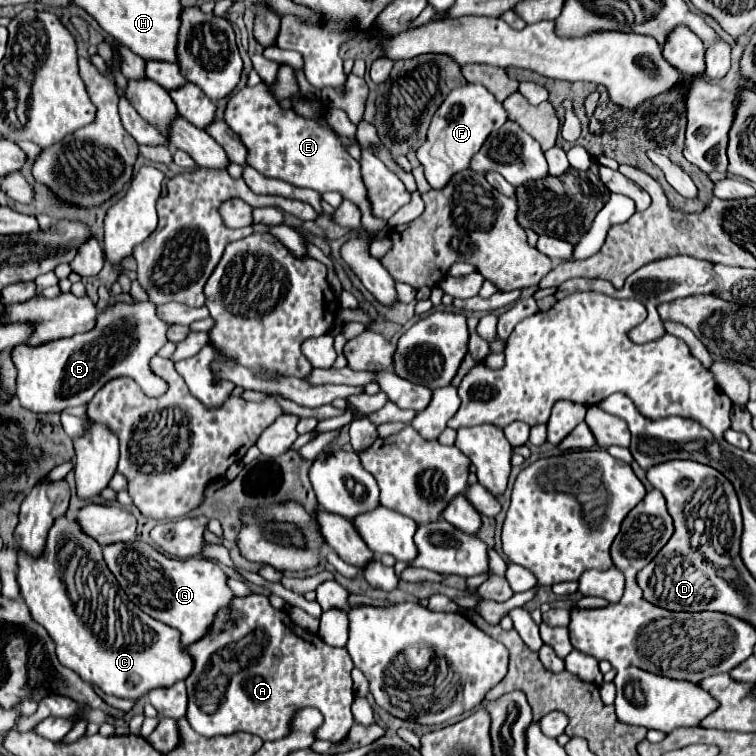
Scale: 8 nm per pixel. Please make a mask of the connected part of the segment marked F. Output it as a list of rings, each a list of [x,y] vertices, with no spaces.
[[[468,83],[464,87],[454,89],[434,113],[428,129],[428,137],[416,151],[430,187],[442,189],[452,175],[468,169],[472,155],[480,149],[486,137],[494,129],[500,129],[507,120],[508,114],[502,103],[496,101],[486,87],[478,83]]]

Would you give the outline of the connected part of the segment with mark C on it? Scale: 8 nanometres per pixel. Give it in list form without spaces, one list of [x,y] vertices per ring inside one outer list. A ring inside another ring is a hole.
[[[64,515],[64,517],[60,517],[60,519],[58,519],[58,521],[54,523],[54,527],[50,529],[50,533],[48,533],[48,543],[46,543],[46,549],[44,549],[44,553],[42,553],[42,555],[40,555],[38,559],[32,559],[32,557],[28,557],[26,553],[20,553],[20,555],[18,555],[18,585],[20,585],[20,593],[22,593],[22,597],[24,597],[24,601],[26,601],[26,605],[28,605],[28,609],[30,609],[30,615],[32,615],[32,619],[34,619],[36,623],[40,623],[40,625],[42,625],[42,627],[44,627],[44,629],[48,631],[48,635],[52,637],[52,641],[56,643],[56,655],[58,655],[58,659],[60,659],[60,663],[62,663],[64,667],[68,667],[68,669],[72,669],[72,671],[76,671],[76,673],[78,673],[78,675],[82,677],[82,681],[86,681],[86,683],[90,683],[90,685],[96,685],[96,687],[98,687],[98,689],[102,689],[102,691],[104,691],[106,695],[114,695],[114,697],[118,697],[118,699],[132,699],[132,701],[138,701],[138,699],[140,699],[142,695],[146,695],[146,693],[148,693],[148,691],[152,691],[152,689],[166,689],[168,685],[174,685],[176,681],[186,681],[186,677],[188,677],[188,673],[192,673],[192,657],[188,657],[188,651],[186,651],[186,647],[184,647],[184,645],[180,643],[180,631],[178,631],[178,629],[174,629],[174,627],[168,627],[168,625],[164,625],[164,623],[160,623],[160,621],[156,621],[156,619],[152,619],[150,615],[144,615],[144,613],[142,613],[142,611],[140,611],[140,609],[138,609],[138,607],[136,607],[136,605],[134,605],[134,603],[132,603],[132,601],[130,601],[130,599],[126,597],[126,593],[124,593],[122,589],[118,589],[118,583],[116,583],[116,579],[114,579],[114,575],[110,573],[110,569],[106,567],[106,563],[104,563],[104,561],[102,561],[100,557],[90,557],[90,561],[88,561],[88,565],[86,565],[86,567],[80,567],[80,561],[78,561],[78,565],[76,565],[76,583],[66,583],[66,579],[64,579],[64,577],[66,577],[66,571],[64,571],[64,567],[62,567],[62,559],[60,559],[60,557],[62,557],[62,549],[66,549],[66,547],[100,547],[100,545],[98,545],[98,543],[94,541],[94,539],[90,539],[88,535],[84,535],[84,533],[80,531],[80,527],[78,527],[78,525],[76,525],[76,523],[74,523],[74,521],[70,519],[70,517],[66,517],[66,515]],[[116,607],[118,607],[118,609],[120,609],[120,607],[122,607],[122,609],[128,609],[128,615],[132,617],[132,627],[134,627],[134,621],[138,623],[138,627],[134,629],[136,633],[134,633],[134,631],[130,631],[130,633],[124,633],[124,639],[122,639],[122,641],[118,641],[118,639],[116,639],[116,631],[118,631],[118,627],[116,627],[116,623],[122,623],[122,621],[120,621],[120,613],[118,613],[118,609],[116,609]]]

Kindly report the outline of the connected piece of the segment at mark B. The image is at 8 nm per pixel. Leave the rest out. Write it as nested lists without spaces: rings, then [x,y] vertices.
[[[110,303],[100,311],[96,329],[88,333],[50,341],[38,347],[18,345],[12,349],[12,363],[18,371],[16,397],[22,407],[34,413],[60,413],[68,407],[86,405],[96,391],[116,377],[132,377],[150,397],[160,397],[168,391],[168,383],[156,377],[150,369],[150,359],[168,341],[166,333],[172,323],[156,315],[156,305],[144,303]]]

